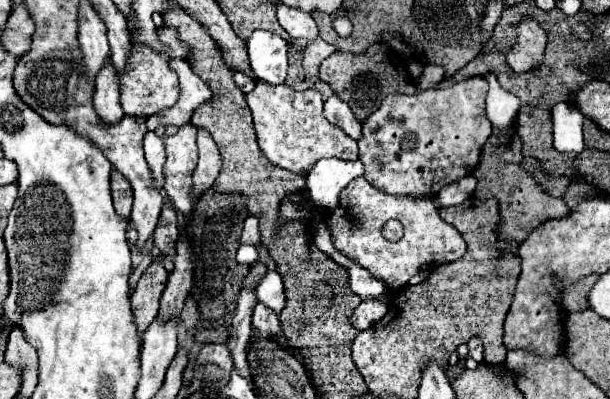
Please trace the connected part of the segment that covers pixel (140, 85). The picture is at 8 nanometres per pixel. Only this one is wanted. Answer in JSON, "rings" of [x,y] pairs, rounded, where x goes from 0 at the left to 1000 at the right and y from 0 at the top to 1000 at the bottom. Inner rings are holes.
{"rings":[[[215,100],[215,145],[208,155],[208,185],[198,195],[198,266],[215,291],[248,291],[267,271],[279,271],[293,246],[293,206],[287,180],[274,165],[274,145],[254,135],[248,120]]]}

